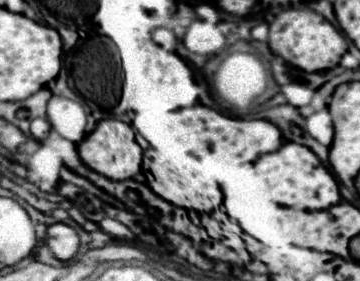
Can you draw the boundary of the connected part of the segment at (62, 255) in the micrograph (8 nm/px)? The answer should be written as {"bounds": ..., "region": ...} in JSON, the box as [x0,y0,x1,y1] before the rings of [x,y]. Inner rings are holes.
{"bounds":[47,222,79,262],"region":[[[57,222],[57,224],[53,224],[53,226],[47,228],[47,246],[51,248],[51,252],[59,260],[67,262],[79,250],[79,236],[77,236],[75,228]]]}

